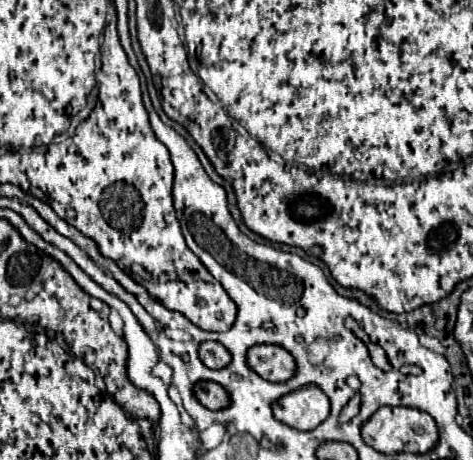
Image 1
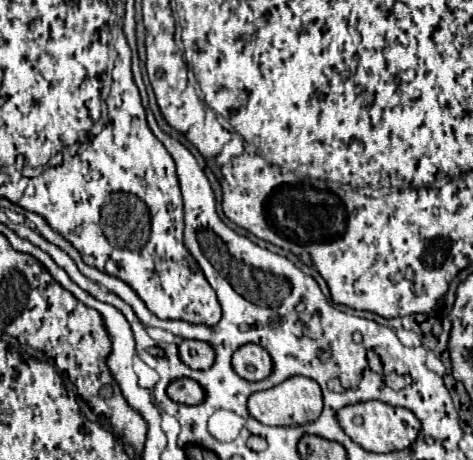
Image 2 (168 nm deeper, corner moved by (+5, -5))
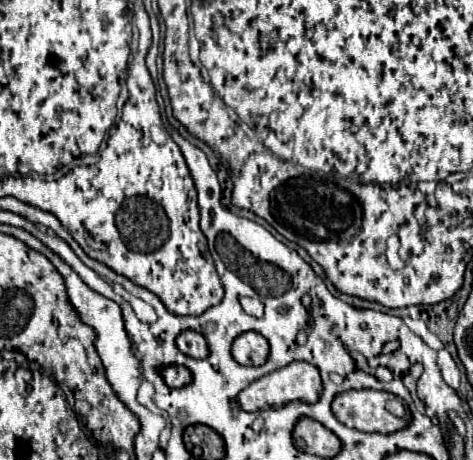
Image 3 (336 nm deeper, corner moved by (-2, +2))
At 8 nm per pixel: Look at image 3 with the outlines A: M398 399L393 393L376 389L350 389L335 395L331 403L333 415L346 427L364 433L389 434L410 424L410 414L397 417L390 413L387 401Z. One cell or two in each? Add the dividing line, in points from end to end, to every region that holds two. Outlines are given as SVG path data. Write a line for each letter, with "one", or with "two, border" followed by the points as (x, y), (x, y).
A: one

